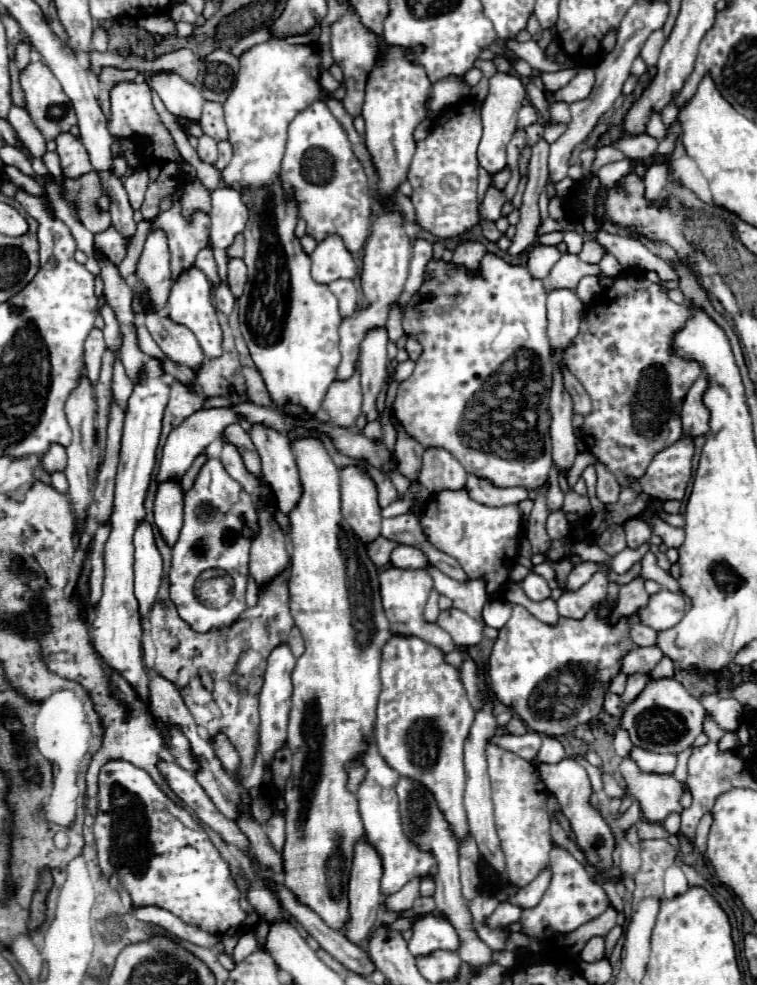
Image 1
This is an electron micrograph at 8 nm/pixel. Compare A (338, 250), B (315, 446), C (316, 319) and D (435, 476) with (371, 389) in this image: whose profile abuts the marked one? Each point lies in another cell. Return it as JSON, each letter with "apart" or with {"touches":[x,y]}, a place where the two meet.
{"A":"apart","B":"apart","C":"apart","D":"apart"}

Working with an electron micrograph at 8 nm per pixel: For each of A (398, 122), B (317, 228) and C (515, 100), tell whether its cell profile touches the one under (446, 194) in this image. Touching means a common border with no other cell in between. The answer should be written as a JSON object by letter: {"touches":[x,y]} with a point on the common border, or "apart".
{"A":{"touches":[411,160]},"B":"apart","C":{"touches":[481,135]}}

